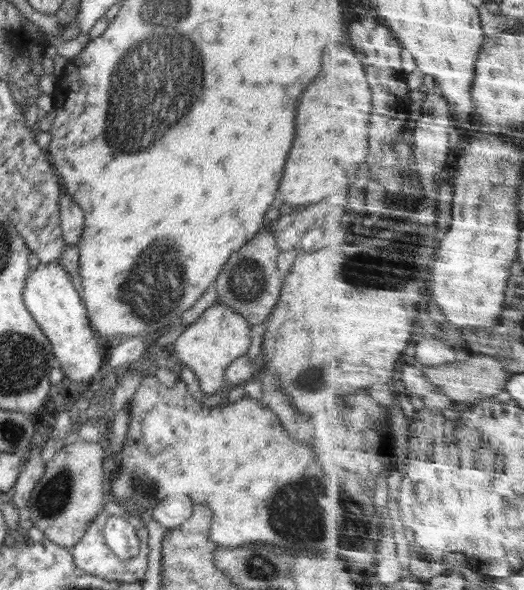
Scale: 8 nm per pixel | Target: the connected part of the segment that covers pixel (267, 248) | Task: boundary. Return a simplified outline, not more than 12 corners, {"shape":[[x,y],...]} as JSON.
{"shape":[[273,233],[229,257],[212,288],[251,326],[266,323],[283,288]]}

